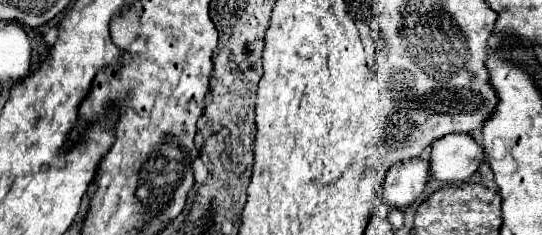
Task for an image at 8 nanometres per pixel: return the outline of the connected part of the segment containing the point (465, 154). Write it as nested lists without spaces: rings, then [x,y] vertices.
[[[450,134],[432,144],[432,176],[448,184],[468,180],[484,160],[484,148],[470,134]]]

